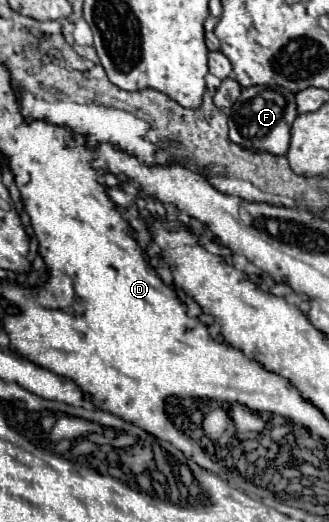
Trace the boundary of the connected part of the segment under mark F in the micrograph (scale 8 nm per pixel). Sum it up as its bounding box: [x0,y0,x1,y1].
[228,86,296,154]

